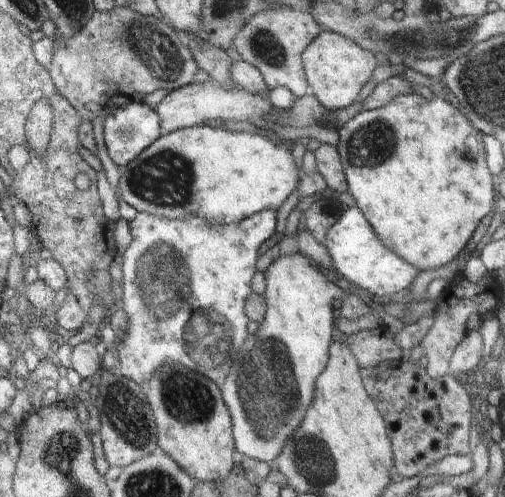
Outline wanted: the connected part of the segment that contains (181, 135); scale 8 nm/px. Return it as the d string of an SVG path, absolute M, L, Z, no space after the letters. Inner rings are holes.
M207 124L163 134L149 149L143 150L122 169L117 193L119 198L123 198L138 212L170 219L198 216L221 226L241 222L261 210L277 210L289 198L289 194L293 195L301 179L295 158L286 142L262 134L231 132Z

